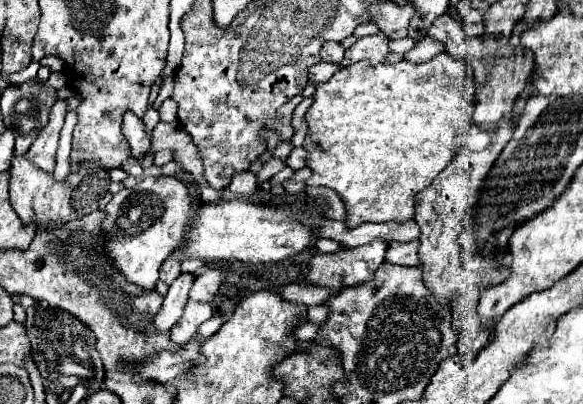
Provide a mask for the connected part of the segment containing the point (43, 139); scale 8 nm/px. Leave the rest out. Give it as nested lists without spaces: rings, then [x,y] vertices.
[[[56,101],[52,111],[50,111],[50,121],[48,125],[40,131],[36,141],[26,153],[26,159],[30,159],[38,169],[52,173],[56,165],[56,147],[58,147],[58,135],[64,125],[64,115],[66,115],[66,101]]]

